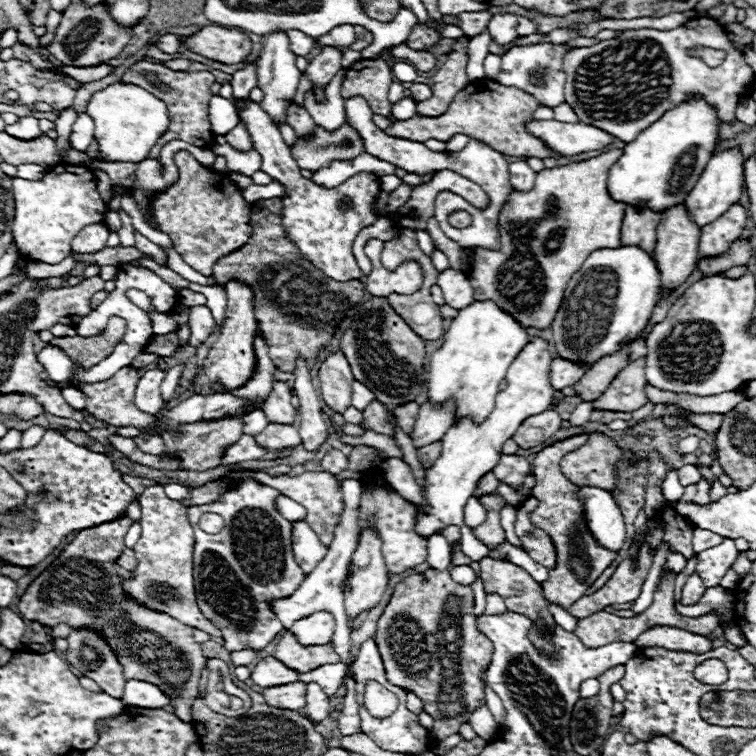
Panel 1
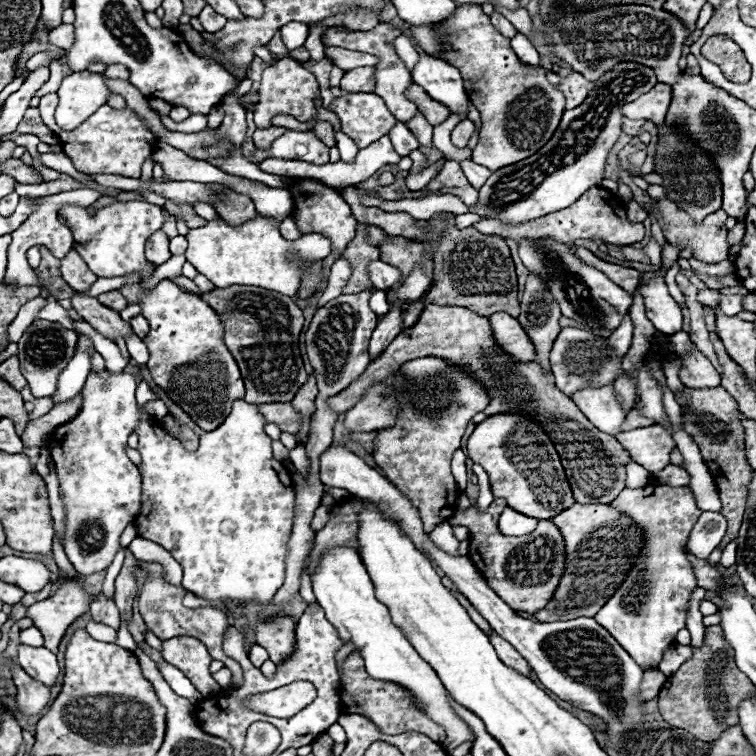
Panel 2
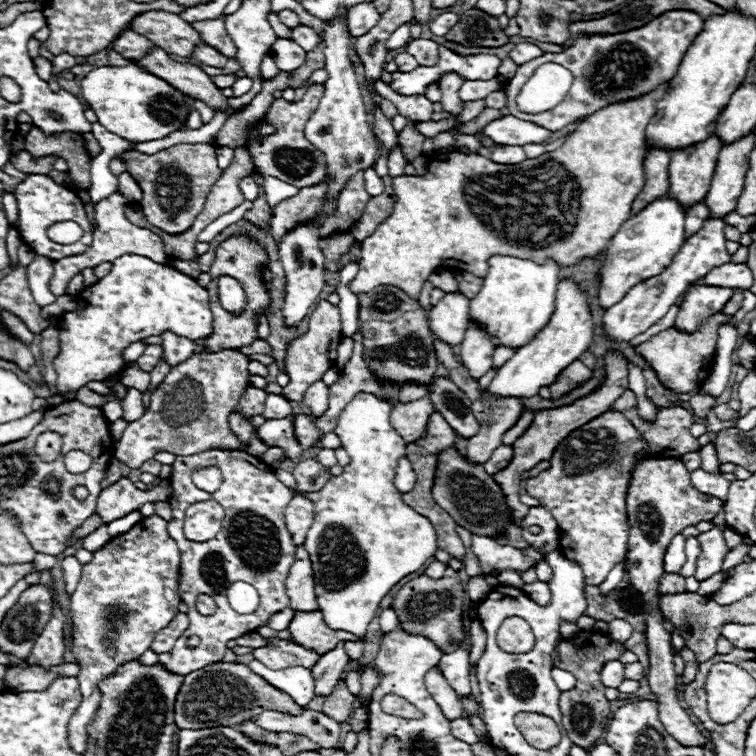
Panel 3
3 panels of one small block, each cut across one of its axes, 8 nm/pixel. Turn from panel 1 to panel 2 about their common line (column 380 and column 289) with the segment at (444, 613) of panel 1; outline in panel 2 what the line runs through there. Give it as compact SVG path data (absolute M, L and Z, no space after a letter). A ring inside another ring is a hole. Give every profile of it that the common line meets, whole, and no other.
M272 616L256 624L256 642L264 646L274 664L282 664L296 648L296 622L290 616Z

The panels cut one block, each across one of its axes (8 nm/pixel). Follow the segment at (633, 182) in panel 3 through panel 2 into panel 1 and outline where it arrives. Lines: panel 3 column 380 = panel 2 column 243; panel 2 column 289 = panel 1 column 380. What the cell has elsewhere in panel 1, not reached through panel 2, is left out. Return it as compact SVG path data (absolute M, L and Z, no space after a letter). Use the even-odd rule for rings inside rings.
M368 240L364 254L372 262L372 274L366 280L366 290L374 296L388 296L391 293L414 294L422 284L422 269L414 261L407 261L395 271L388 272L381 262L381 251L384 242Z

